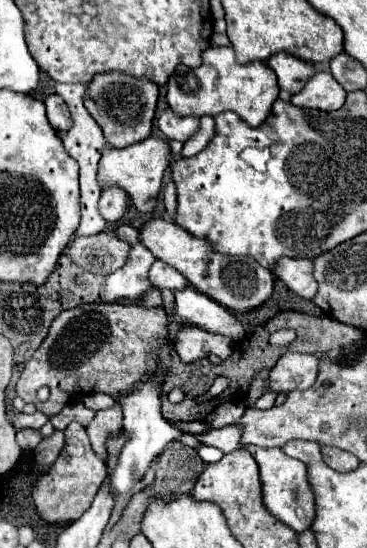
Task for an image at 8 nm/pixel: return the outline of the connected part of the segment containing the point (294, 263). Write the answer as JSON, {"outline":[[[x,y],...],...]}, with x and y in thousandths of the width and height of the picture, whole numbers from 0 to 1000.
{"outline":[[[763,471],[741,496],[817,544],[850,547],[866,533],[856,511],[856,482],[839,471]]]}

